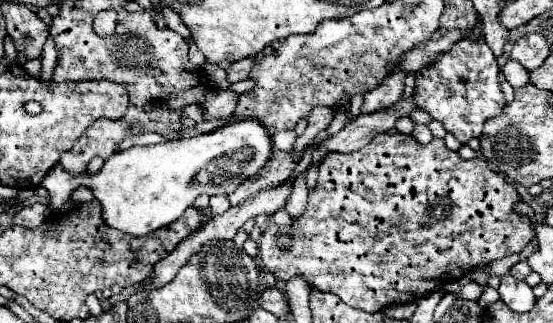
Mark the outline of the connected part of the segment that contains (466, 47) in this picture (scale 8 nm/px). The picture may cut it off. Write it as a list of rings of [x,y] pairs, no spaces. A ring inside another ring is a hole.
[[[460,40],[448,52],[444,52],[432,68],[424,70],[416,80],[414,100],[418,108],[430,112],[430,116],[444,124],[446,132],[454,134],[462,144],[482,134],[484,120],[498,116],[504,108],[504,96],[498,82],[498,62],[492,50],[480,40]],[[464,78],[464,82],[462,82]]]

